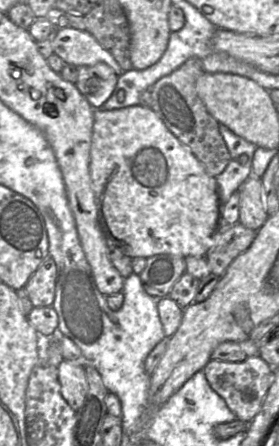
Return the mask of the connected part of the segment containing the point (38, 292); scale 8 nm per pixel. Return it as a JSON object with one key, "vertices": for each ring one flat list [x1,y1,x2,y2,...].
{"vertices":[[48,255,25,285,34,307,52,306,55,297,56,264]]}

